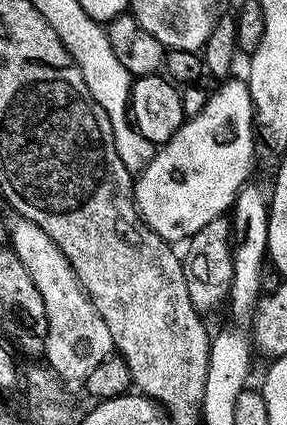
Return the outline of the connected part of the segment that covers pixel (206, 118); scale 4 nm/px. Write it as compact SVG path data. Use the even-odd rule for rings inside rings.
M224 80L215 91L209 93L206 104L198 116L187 119L180 125L180 130L168 142L163 143L153 153L151 161L145 170L139 171L134 182L136 207L140 209L140 216L144 223L155 234L162 236L173 244L183 243L192 238L210 220L227 215L231 211L232 203L237 194L249 185L252 165L256 162L256 146L258 134L254 129L254 111L252 97L248 91L247 81L232 82Z

